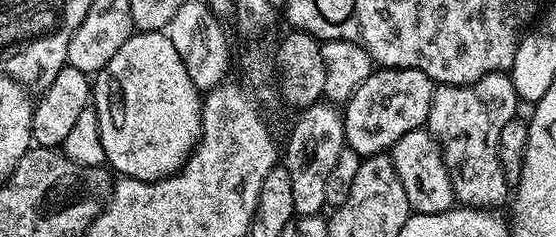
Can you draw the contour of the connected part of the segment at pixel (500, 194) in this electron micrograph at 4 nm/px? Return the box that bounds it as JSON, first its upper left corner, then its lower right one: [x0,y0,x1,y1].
[427,73,517,209]

